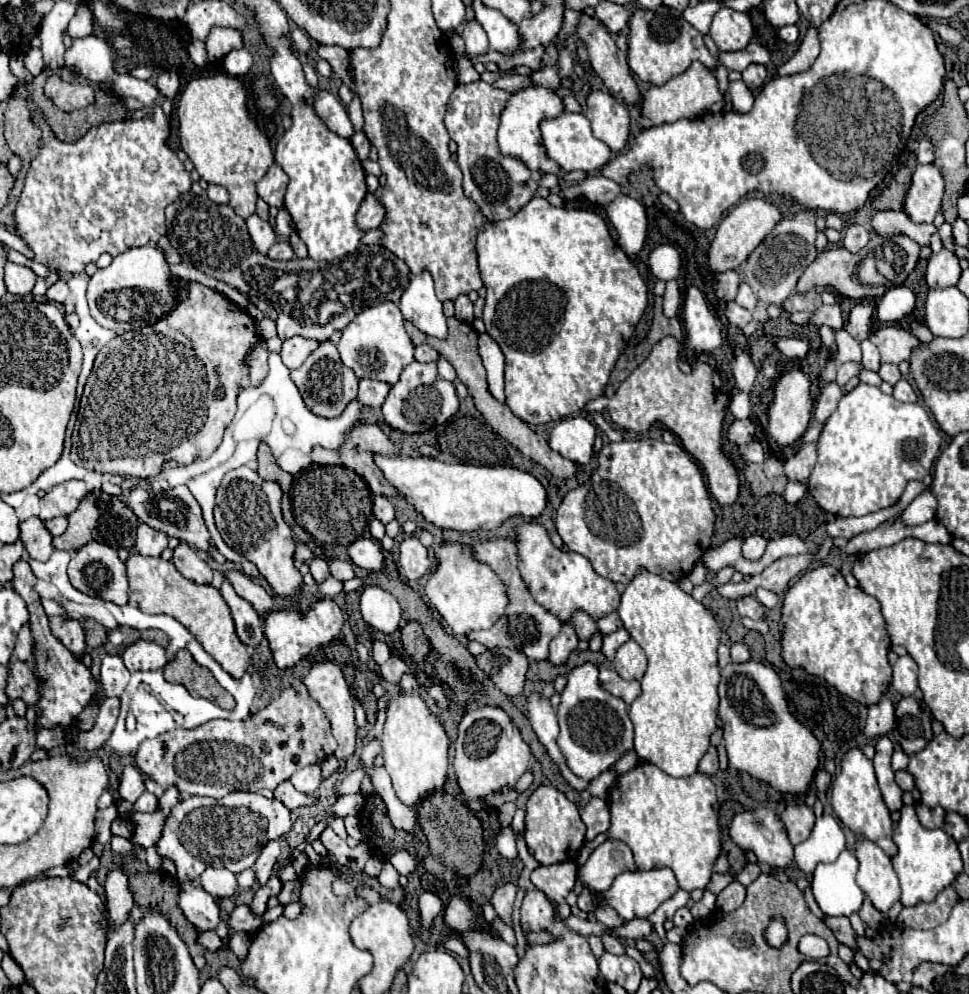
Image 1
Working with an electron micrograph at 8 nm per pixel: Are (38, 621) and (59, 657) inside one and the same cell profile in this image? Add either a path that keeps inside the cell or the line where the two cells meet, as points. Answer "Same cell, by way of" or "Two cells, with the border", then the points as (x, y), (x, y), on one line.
Same cell, by way of (43, 643)

